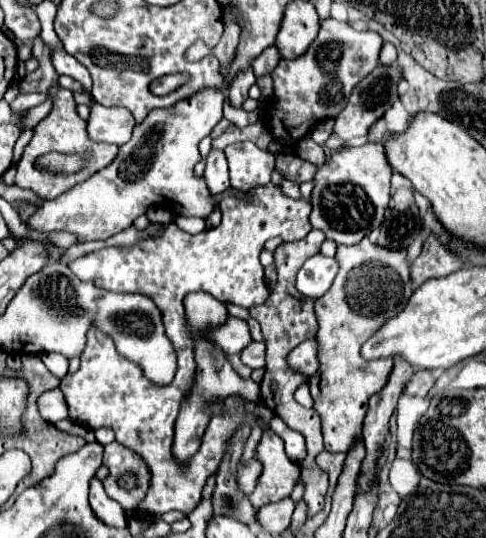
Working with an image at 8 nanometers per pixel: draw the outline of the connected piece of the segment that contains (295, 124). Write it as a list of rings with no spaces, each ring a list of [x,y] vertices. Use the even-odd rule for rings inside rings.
[[[333,18],[321,20],[321,28],[317,38],[311,42],[309,50],[293,60],[279,60],[277,68],[273,70],[273,92],[275,102],[265,112],[265,126],[269,124],[271,136],[281,142],[289,152],[275,154],[275,170],[295,184],[309,182],[315,174],[315,166],[301,160],[293,154],[293,144],[307,136],[307,132],[321,120],[335,118],[347,104],[347,98],[353,90],[353,86],[365,78],[377,64],[379,64],[379,52],[383,46],[383,38],[377,32],[365,30],[357,32],[349,26],[349,22],[339,22]],[[341,84],[341,86],[331,86]]]

